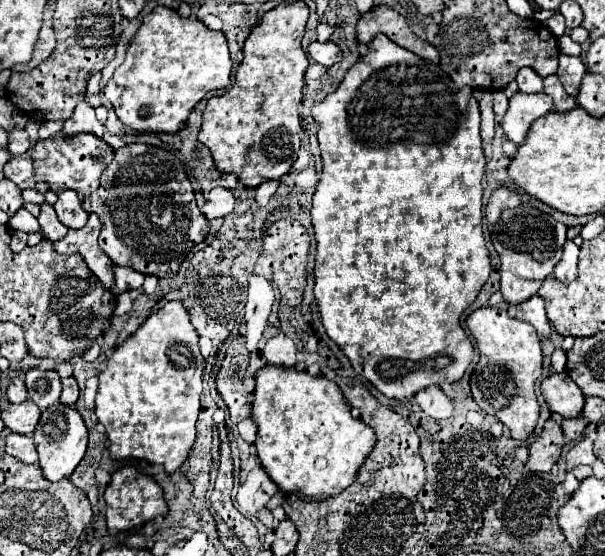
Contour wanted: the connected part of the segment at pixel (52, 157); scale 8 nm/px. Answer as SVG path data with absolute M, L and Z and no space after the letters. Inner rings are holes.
M57 132L45 140L39 140L27 154L35 162L37 182L47 182L53 192L75 190L79 196L93 194L99 188L99 176L113 160L113 148L91 134L75 134L71 138L63 138L63 134Z

